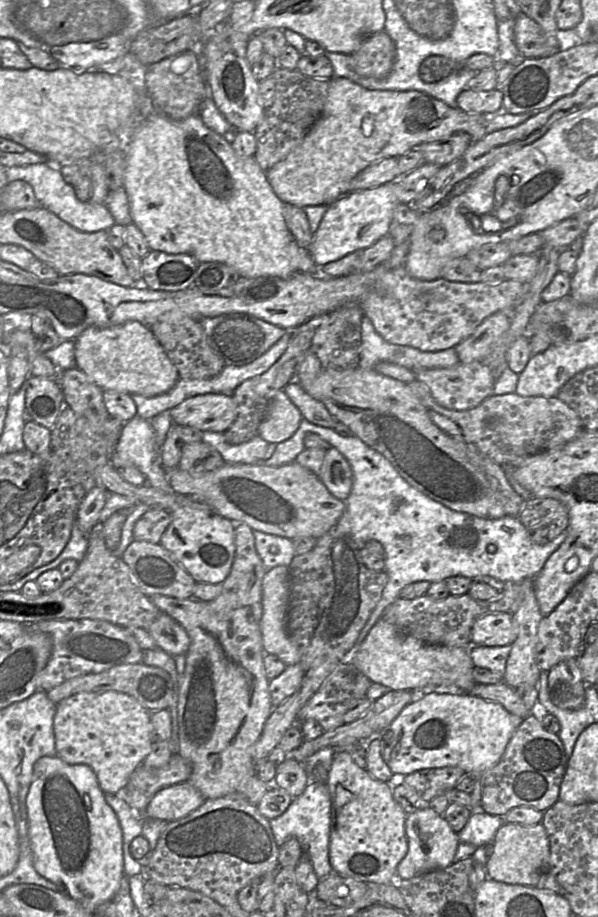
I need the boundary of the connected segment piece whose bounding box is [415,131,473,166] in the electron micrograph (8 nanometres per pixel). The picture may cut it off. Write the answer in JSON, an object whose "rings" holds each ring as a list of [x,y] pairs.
{"rings":[[[460,131],[442,140],[423,143],[415,148],[423,153],[426,162],[443,166],[458,159],[472,143],[471,137]]]}

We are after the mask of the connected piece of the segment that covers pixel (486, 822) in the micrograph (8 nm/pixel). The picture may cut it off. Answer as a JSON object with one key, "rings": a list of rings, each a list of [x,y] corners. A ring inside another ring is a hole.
{"rings":[[[488,813],[471,814],[464,829],[458,833],[459,841],[469,843],[477,848],[491,844],[496,832],[506,822],[500,816]]]}

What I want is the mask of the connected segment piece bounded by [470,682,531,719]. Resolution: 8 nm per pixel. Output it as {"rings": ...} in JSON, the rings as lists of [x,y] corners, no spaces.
{"rings":[[[505,682],[489,685],[476,684],[470,691],[470,694],[484,700],[500,703],[508,712],[521,719],[525,719],[531,715],[531,711],[526,708],[515,689]]]}

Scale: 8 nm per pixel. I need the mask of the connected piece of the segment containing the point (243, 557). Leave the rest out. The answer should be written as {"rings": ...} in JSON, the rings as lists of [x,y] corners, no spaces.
{"rings":[[[234,522],[235,531],[235,558],[228,577],[222,583],[222,591],[219,596],[211,601],[200,601],[196,598],[177,599],[173,597],[167,597],[162,595],[149,596],[151,602],[162,612],[166,613],[180,623],[187,631],[190,637],[190,647],[186,653],[186,668],[183,675],[179,676],[179,690],[178,690],[178,735],[177,742],[178,748],[176,752],[187,759],[192,765],[192,773],[188,782],[193,785],[206,800],[214,800],[227,796],[229,794],[238,793],[243,795],[251,804],[257,805],[266,791],[269,789],[269,785],[263,782],[257,775],[256,764],[253,759],[253,748],[260,737],[264,725],[269,718],[274,707],[271,701],[271,694],[269,689],[270,679],[267,677],[264,667],[264,658],[267,652],[264,649],[262,634],[260,629],[260,621],[263,614],[262,606],[262,582],[264,575],[268,571],[255,548],[255,538],[253,530],[243,522]]]}

